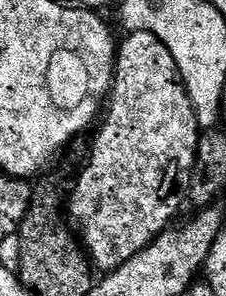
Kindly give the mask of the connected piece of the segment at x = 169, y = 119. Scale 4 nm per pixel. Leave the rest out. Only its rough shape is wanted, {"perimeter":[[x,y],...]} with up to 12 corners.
{"perimeter":[[120,40],[69,215],[112,272],[170,226],[199,125],[169,51]]}

